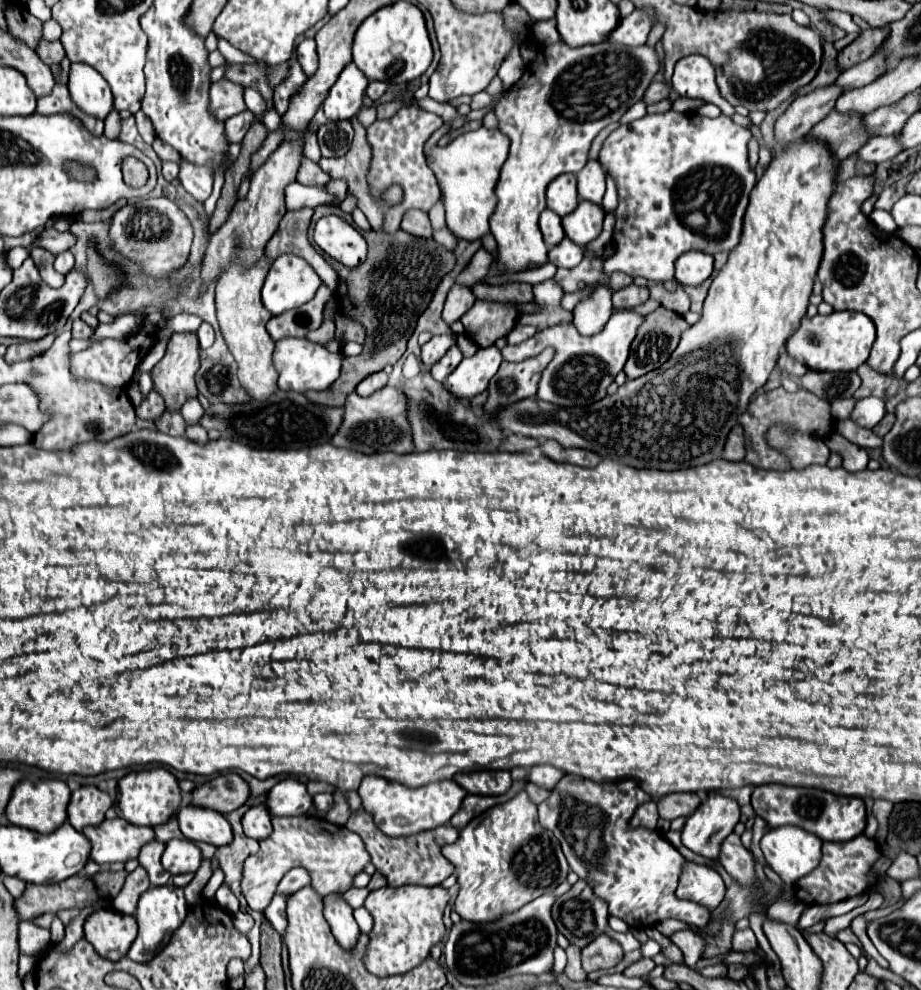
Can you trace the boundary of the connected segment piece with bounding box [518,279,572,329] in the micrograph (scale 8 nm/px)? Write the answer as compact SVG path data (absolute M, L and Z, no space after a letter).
M544 281L540 285L534 285L534 303L538 305L538 311L534 313L522 313L518 317L520 325L538 325L540 329L556 325L560 321L570 321L572 313L562 311L560 299L564 291L554 281Z

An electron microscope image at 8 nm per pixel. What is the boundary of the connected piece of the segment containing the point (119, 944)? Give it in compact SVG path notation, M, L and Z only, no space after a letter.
M98 909L84 921L84 939L92 943L102 957L118 961L122 955L128 953L132 941L136 939L136 919L132 915L124 915L114 909Z

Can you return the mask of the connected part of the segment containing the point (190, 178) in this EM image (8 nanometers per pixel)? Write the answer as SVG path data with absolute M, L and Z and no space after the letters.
M186 159L180 161L180 175L178 175L180 183L184 185L184 189L194 195L198 201L208 199L208 195L212 193L212 181L214 181L214 167L212 163L206 165L194 165L188 163Z

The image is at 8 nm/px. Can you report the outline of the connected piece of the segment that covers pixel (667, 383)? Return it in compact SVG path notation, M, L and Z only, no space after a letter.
M802 141L786 147L772 159L750 193L742 239L712 279L700 321L682 333L676 351L660 369L626 381L618 393L588 407L560 407L542 403L540 399L524 399L500 411L496 423L508 433L532 439L554 439L562 447L586 449L602 459L614 459L634 469L676 471L718 459L730 429L740 423L740 415L748 409L756 391L768 381L788 337L794 335L806 315L808 297L822 257L822 225L826 221L828 199L834 193L834 179L836 165L830 155L826 155L826 147Z

